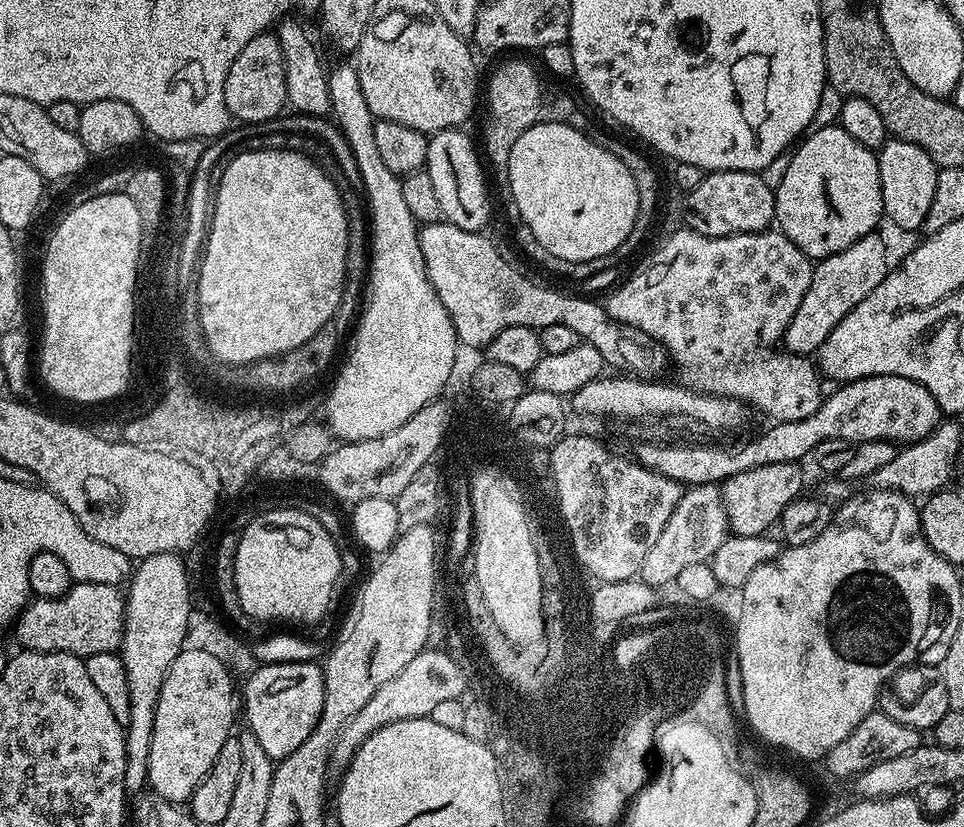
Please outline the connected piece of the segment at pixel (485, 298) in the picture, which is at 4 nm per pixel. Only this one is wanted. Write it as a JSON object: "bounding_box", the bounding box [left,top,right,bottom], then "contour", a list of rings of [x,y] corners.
{"bounding_box":[419,222,669,378],"contour":[[[447,222],[425,224],[419,234],[428,277],[454,322],[456,339],[461,345],[483,349],[506,326],[530,326],[539,330],[565,324],[577,330],[592,328],[590,343],[605,362],[636,360],[637,377],[652,378],[655,372],[669,367],[668,352],[657,340],[650,338],[650,334],[618,322],[609,315],[603,303],[595,304],[595,299],[579,294],[567,296],[527,280],[518,269],[504,261],[503,254],[487,240],[487,235],[467,232]]]}

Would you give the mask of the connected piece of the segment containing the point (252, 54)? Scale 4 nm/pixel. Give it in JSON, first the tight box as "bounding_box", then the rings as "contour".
{"bounding_box":[224,31,288,126],"contour":[[[275,31],[259,32],[250,38],[250,42],[246,42],[242,54],[234,58],[230,74],[226,74],[224,97],[229,117],[233,121],[241,120],[244,126],[262,126],[268,120],[277,119],[285,111],[288,104],[286,62],[282,58],[282,46]]]}

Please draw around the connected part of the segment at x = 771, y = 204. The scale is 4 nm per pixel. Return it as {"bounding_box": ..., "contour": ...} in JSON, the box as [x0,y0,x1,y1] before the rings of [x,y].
{"bounding_box":[683,172,776,236],"contour":[[[710,172],[684,199],[683,223],[692,231],[707,236],[733,236],[766,232],[776,218],[776,194],[773,185],[755,172]]]}

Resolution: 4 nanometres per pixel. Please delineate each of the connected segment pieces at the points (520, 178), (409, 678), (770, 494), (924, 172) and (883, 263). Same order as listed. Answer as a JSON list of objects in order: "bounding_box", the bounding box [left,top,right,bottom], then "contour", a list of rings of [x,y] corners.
[{"bounding_box":[506,123,640,262],"contour":[[[544,123],[526,129],[510,151],[506,182],[519,219],[534,232],[542,246],[568,262],[586,262],[599,255],[619,252],[638,218],[640,191],[630,170],[626,170],[612,150],[604,149],[569,124]]]},{"bounding_box":[332,650,466,766],"contour":[[[425,650],[410,658],[406,670],[394,674],[394,678],[390,678],[390,682],[386,682],[386,686],[382,686],[374,694],[374,698],[370,698],[370,702],[366,702],[366,706],[362,706],[362,710],[354,714],[354,718],[338,738],[332,760],[340,763],[340,766],[347,766],[362,742],[366,742],[366,738],[370,738],[370,734],[374,734],[382,726],[399,720],[431,717],[434,706],[446,702],[446,698],[461,699],[465,695],[464,688],[466,690],[466,672],[464,674],[456,665],[455,658],[446,653],[444,650]]]},{"bounding_box":[720,461,805,536],"contour":[[[790,461],[774,462],[773,465],[744,470],[723,482],[720,497],[726,510],[729,529],[737,536],[765,535],[771,529],[768,527],[771,524],[773,527],[779,521],[786,506],[805,491],[804,472],[800,467],[799,463]]]},{"bounding_box":[876,138,938,232],"contour":[[[889,138],[878,150],[876,161],[887,223],[889,220],[904,232],[923,229],[926,214],[930,214],[934,202],[934,186],[938,186],[938,169],[930,154],[926,154],[922,146],[914,146],[914,142]]]},{"bounding_box":[783,232,890,356],"contour":[[[878,232],[864,235],[846,250],[815,263],[810,290],[806,290],[800,307],[784,332],[783,347],[792,355],[810,356],[817,353],[830,331],[838,326],[838,322],[884,281],[890,271],[890,263],[888,264],[886,242],[880,235]]]}]

